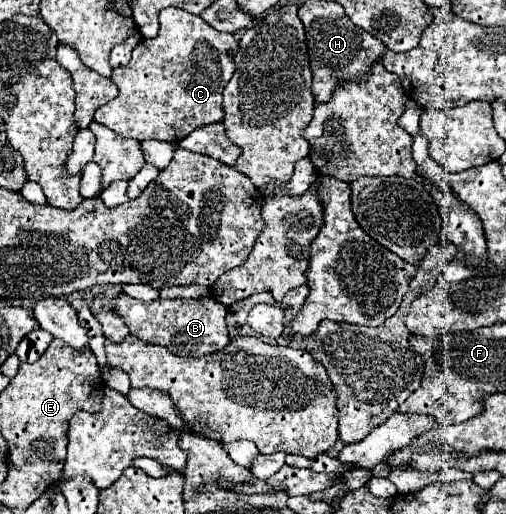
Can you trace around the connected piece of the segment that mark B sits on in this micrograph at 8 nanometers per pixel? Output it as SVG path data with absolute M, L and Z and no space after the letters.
M118 295L112 299L112 311L118 313L128 325L130 333L142 341L164 345L170 353L178 357L204 357L224 349L230 343L230 335L226 329L226 307L218 305L212 297L204 299L154 299L152 303L144 303L132 299L128 295Z

